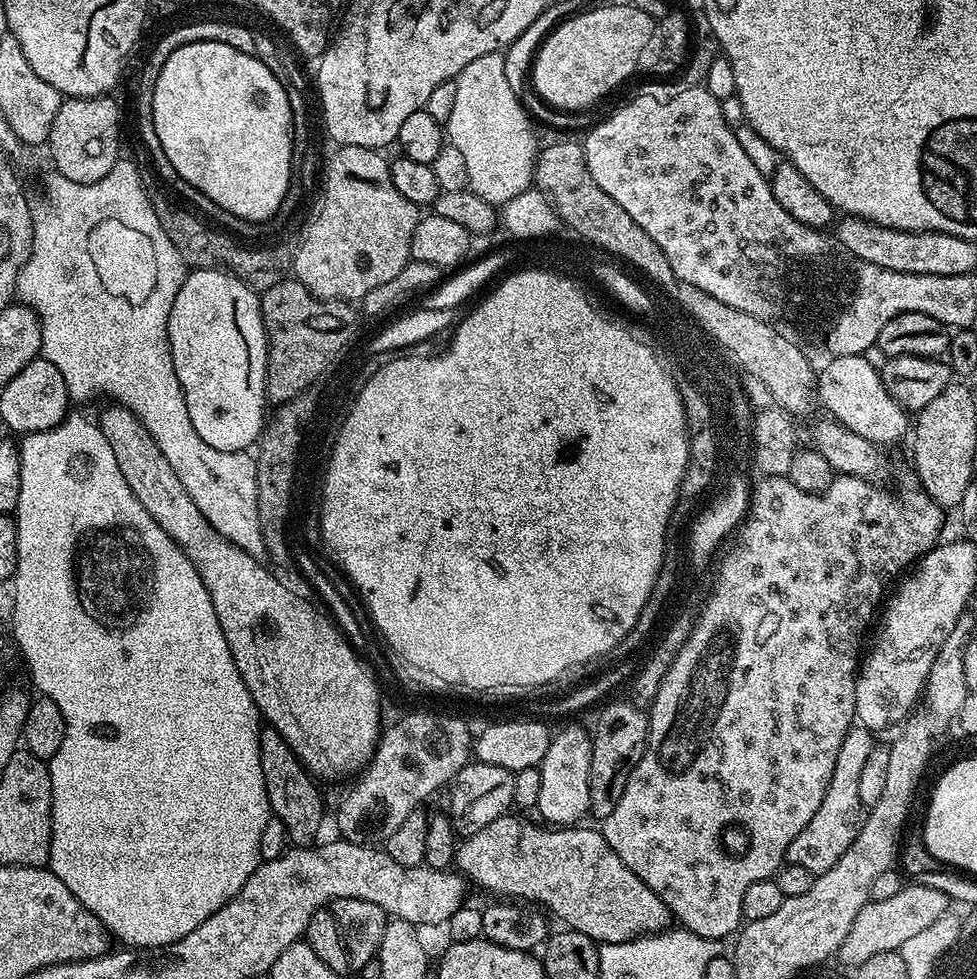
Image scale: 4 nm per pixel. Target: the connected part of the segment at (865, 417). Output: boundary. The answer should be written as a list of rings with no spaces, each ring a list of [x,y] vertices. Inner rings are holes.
[[[832,356],[829,364],[819,369],[816,378],[816,395],[829,417],[842,426],[862,434],[872,444],[896,444],[910,432],[910,416],[890,395],[877,368],[870,366],[862,356]]]

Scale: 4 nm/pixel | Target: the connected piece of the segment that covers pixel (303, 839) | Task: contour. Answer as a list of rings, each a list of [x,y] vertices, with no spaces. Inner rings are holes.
[[[266,726],[261,729],[259,746],[263,780],[266,782],[271,813],[281,820],[289,841],[295,847],[313,845],[319,839],[317,836],[324,820],[324,804],[314,784],[315,779],[294,754],[286,740],[273,728]]]

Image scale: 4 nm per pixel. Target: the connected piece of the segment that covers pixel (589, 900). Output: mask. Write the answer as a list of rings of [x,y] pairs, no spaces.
[[[505,814],[494,818],[494,822],[490,822],[490,826],[482,826],[482,830],[478,830],[478,834],[467,837],[459,845],[454,864],[465,881],[472,883],[473,880],[478,887],[485,888],[488,892],[498,892],[502,895],[499,897],[502,898],[515,898],[520,902],[531,902],[533,905],[547,910],[553,917],[556,915],[561,920],[561,925],[573,928],[576,932],[584,932],[591,940],[595,940],[599,945],[637,940],[640,936],[663,932],[671,925],[668,923],[673,923],[674,917],[666,906],[666,902],[662,902],[662,898],[658,898],[658,894],[654,894],[654,890],[650,890],[650,886],[646,886],[646,882],[642,882],[642,878],[638,878],[638,874],[634,874],[634,870],[630,870],[630,866],[626,866],[626,862],[622,862],[622,858],[618,858],[618,854],[614,854],[610,842],[606,842],[603,831],[596,829],[595,832],[592,828],[584,828],[585,826],[564,826],[559,830],[543,832],[539,828],[539,826],[541,827],[539,823],[536,823],[537,825],[531,824],[528,820],[519,820],[518,817],[512,815]]]

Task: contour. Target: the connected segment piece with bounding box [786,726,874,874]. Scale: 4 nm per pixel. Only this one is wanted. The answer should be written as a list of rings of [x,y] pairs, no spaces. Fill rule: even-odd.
[[[859,726],[851,728],[846,738],[842,738],[842,747],[838,749],[838,758],[834,761],[834,774],[830,774],[830,786],[826,786],[826,798],[822,798],[822,806],[814,810],[814,818],[810,818],[806,830],[802,830],[802,834],[798,834],[794,842],[790,842],[787,863],[806,866],[806,870],[819,874],[830,870],[844,852],[851,848],[866,815],[866,805],[862,798],[858,798],[858,778],[862,774],[866,758],[870,758],[872,753],[872,740],[873,733]]]

